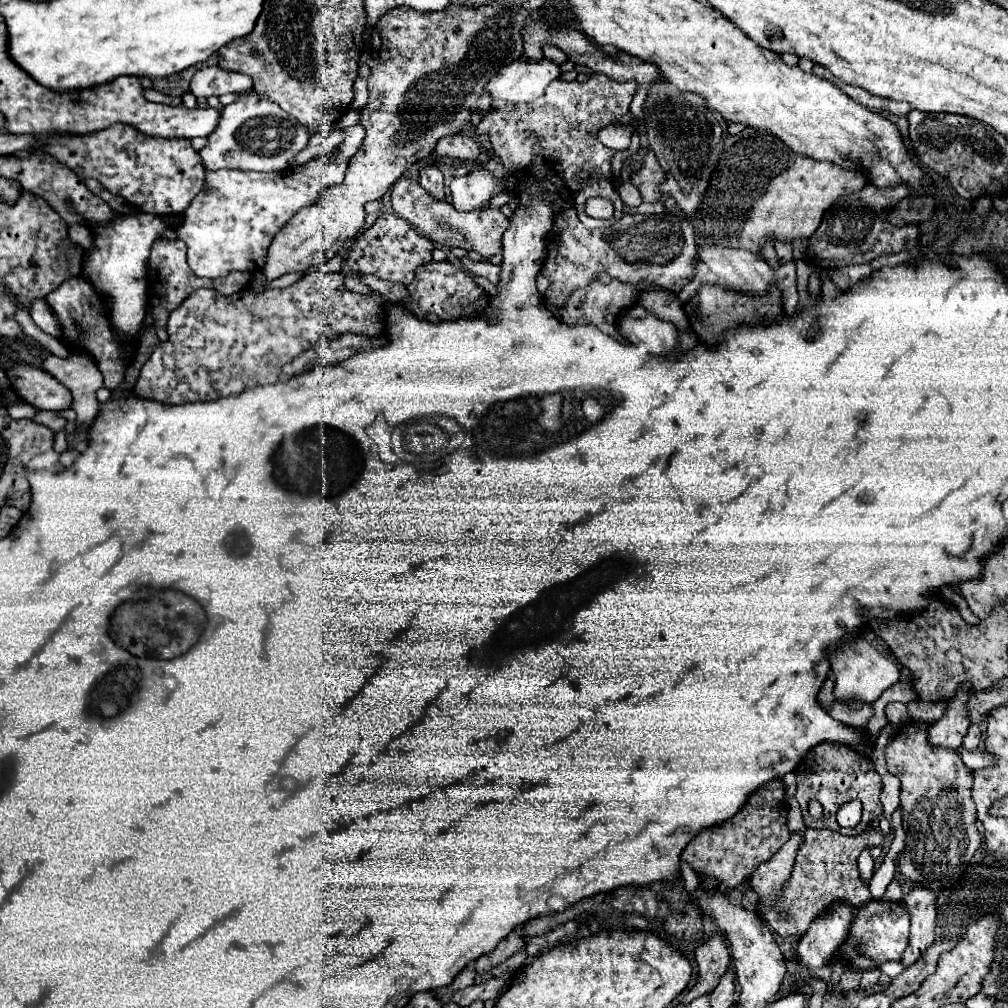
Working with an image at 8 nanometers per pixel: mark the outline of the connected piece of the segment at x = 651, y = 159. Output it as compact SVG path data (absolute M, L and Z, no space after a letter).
M652 150L646 152L646 158L638 170L632 170L630 182L640 190L644 202L658 202L662 198L660 184L664 182L664 172Z

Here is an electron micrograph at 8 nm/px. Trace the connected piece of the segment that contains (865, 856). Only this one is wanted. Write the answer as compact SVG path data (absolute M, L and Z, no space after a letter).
M864 850L864 852L860 854L860 858L858 858L858 870L860 870L862 882L868 886L870 880L872 880L872 876L874 876L874 860L872 860L872 856L868 854L868 850Z

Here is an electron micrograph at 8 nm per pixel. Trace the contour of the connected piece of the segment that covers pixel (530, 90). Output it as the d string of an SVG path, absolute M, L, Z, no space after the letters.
M512 62L504 66L490 82L490 98L506 98L510 102L532 102L544 94L544 88L560 76L560 70L554 62Z

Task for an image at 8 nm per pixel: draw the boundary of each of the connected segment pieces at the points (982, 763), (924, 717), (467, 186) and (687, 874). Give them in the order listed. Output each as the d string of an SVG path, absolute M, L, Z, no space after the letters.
M960 746L958 754L962 756L964 764L968 764L968 768L972 768L972 770L980 770L980 768L988 768L988 766L996 764L996 758L990 752L980 750L980 748L976 752L968 752L964 746Z
M920 699L907 704L908 714L911 719L922 722L936 722L946 709L945 702L923 702Z
M474 168L468 176L454 178L450 192L452 206L460 212L470 212L480 206L486 208L496 194L504 192L504 180L498 180L498 176L492 176L486 168Z
M685 861L680 862L680 873L685 881L685 890L692 894L700 885L697 873Z

